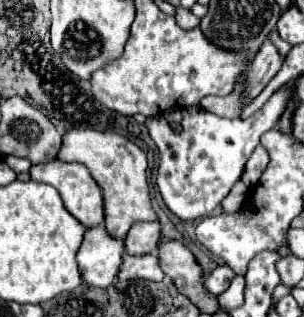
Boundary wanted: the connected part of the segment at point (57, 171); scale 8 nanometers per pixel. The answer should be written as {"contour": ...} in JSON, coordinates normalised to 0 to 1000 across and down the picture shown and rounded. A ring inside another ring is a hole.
{"contour":[[[171,505],[158,517],[112,517],[99,530],[99,555],[118,574],[145,574],[178,587],[197,606],[197,625],[211,637],[211,656],[283,719],[322,713],[342,694],[342,662],[336,662],[336,618],[322,580],[309,580],[303,555],[276,530],[276,517],[257,511],[204,511],[204,505]]]}

